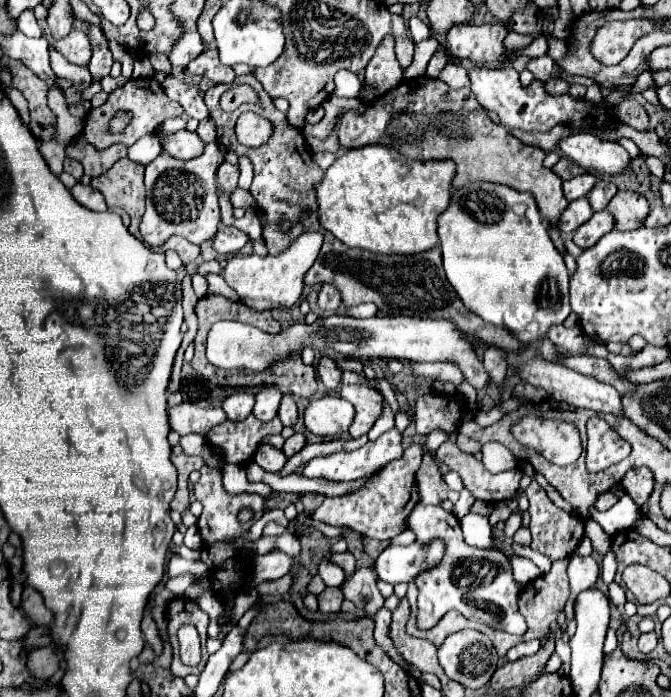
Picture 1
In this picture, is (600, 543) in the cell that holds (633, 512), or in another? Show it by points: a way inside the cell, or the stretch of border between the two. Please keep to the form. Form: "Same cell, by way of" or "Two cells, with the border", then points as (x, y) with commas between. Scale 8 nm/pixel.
Two cells, with the border (591, 517), (611, 537)

